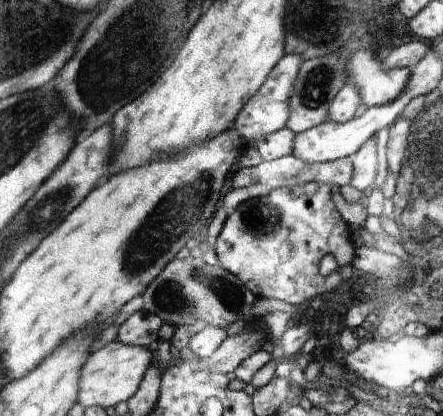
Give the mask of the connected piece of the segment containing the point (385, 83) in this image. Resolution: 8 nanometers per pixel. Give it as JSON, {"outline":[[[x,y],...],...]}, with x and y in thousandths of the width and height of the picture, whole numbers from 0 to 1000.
{"outline":[[[810,123],[797,132],[797,142],[792,142],[792,151],[783,156],[788,161],[788,183],[790,188],[810,204],[810,219],[815,219],[815,238],[817,248],[824,248],[831,257],[837,255],[860,255],[869,252],[869,248],[883,248],[889,243],[892,233],[901,233],[901,228],[910,226],[914,219],[914,200],[919,200],[919,190],[932,183],[932,173],[921,161],[871,161],[860,154],[856,144],[856,127],[847,127],[847,137],[837,151],[828,151],[822,159],[822,137],[819,137],[819,161],[810,161]]]}

